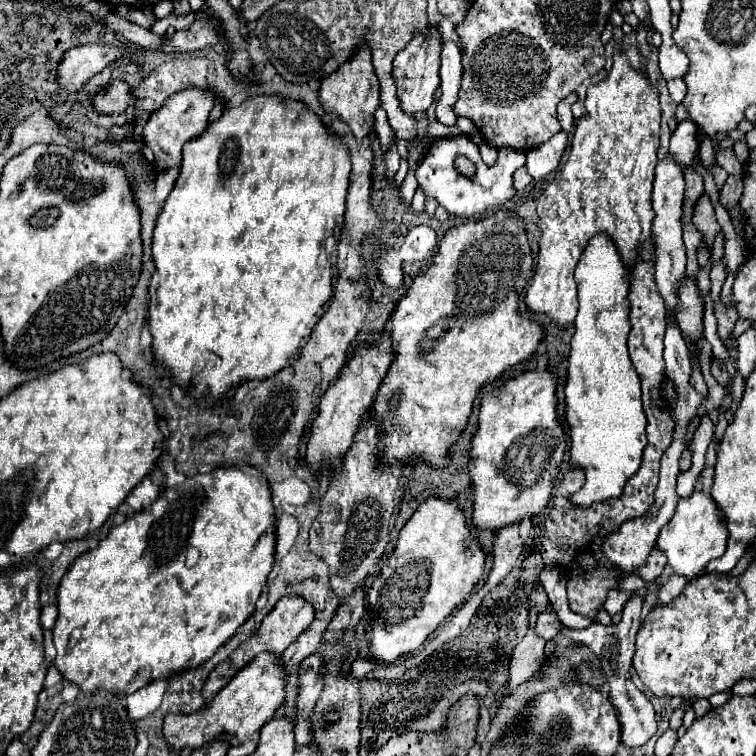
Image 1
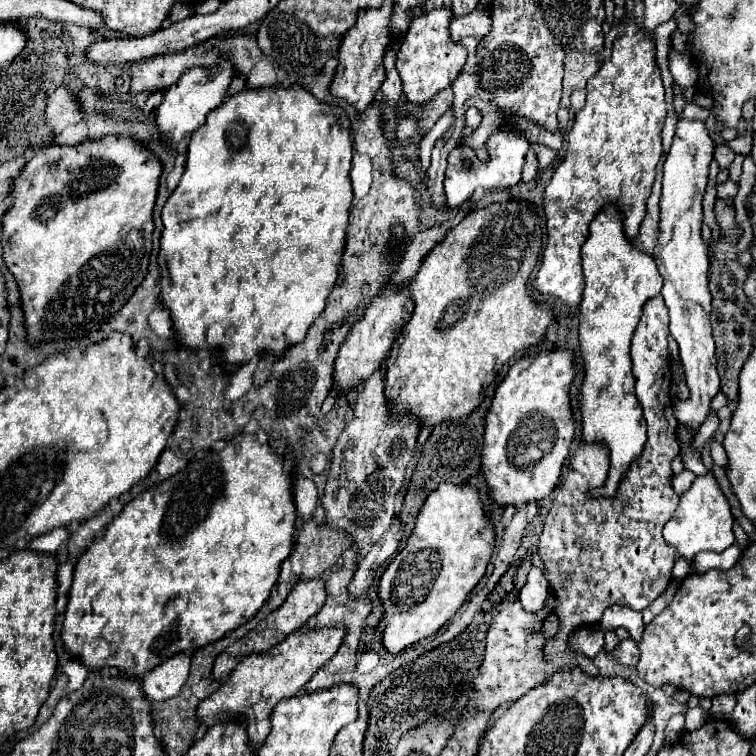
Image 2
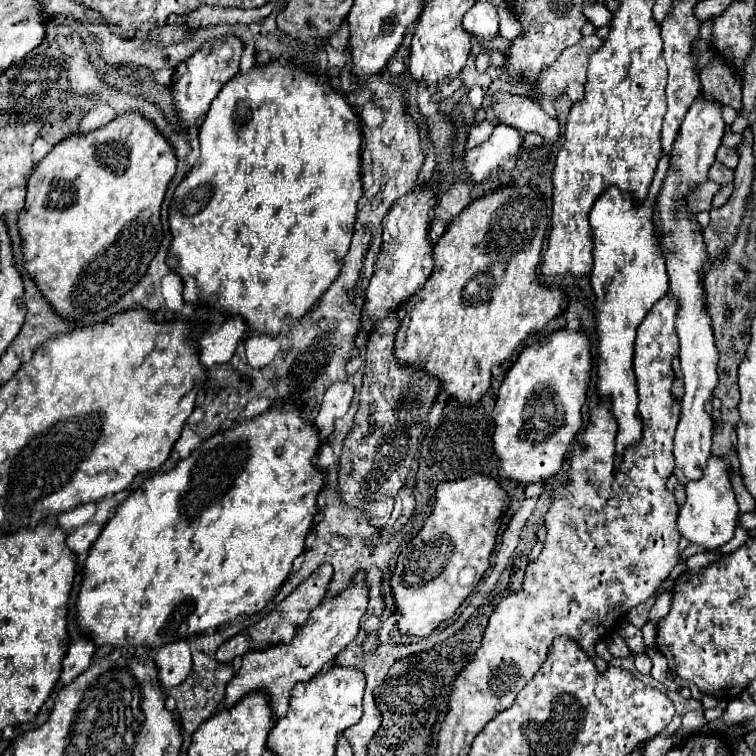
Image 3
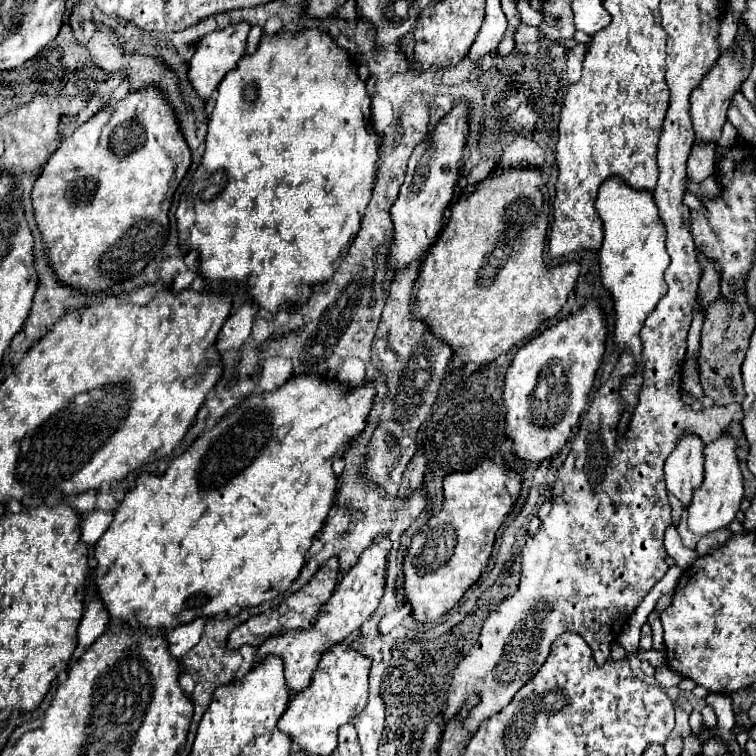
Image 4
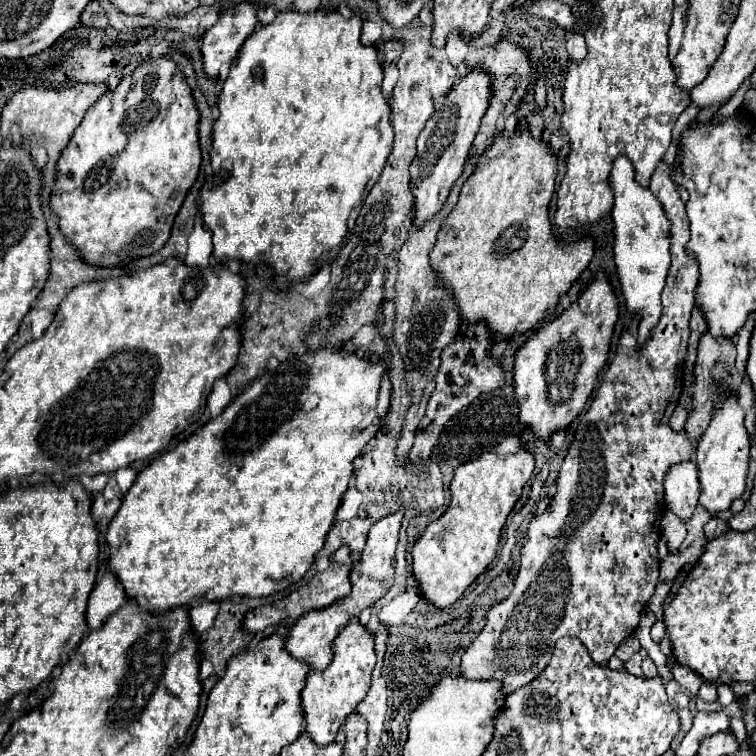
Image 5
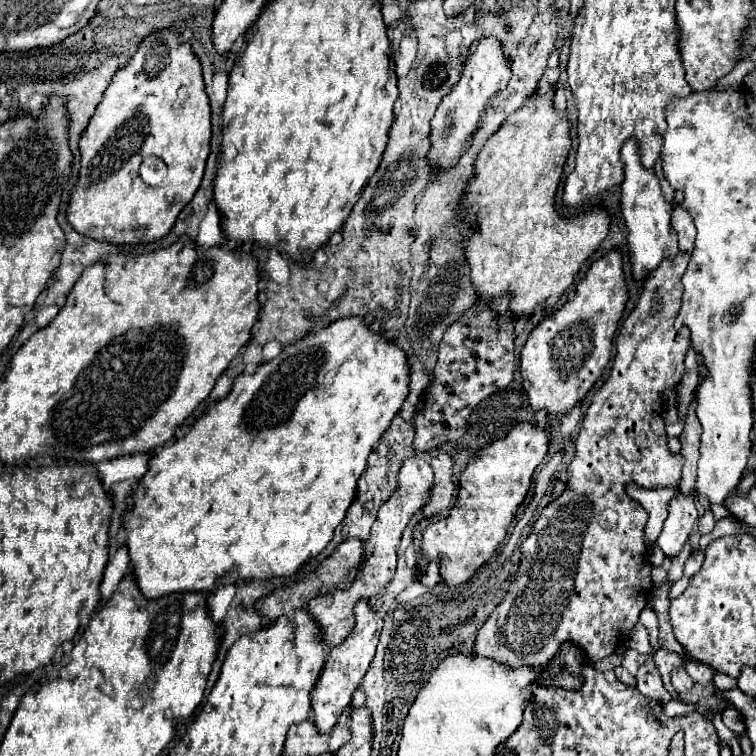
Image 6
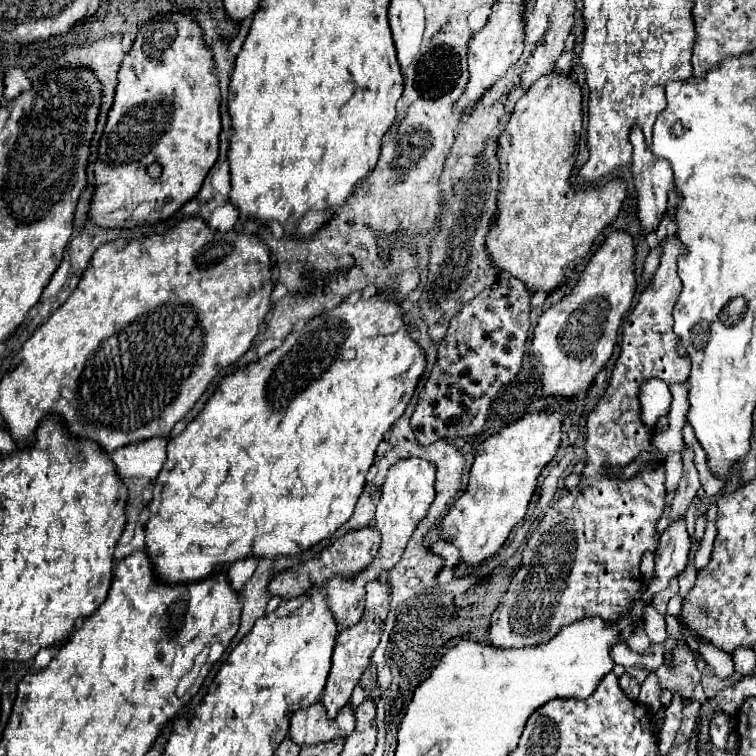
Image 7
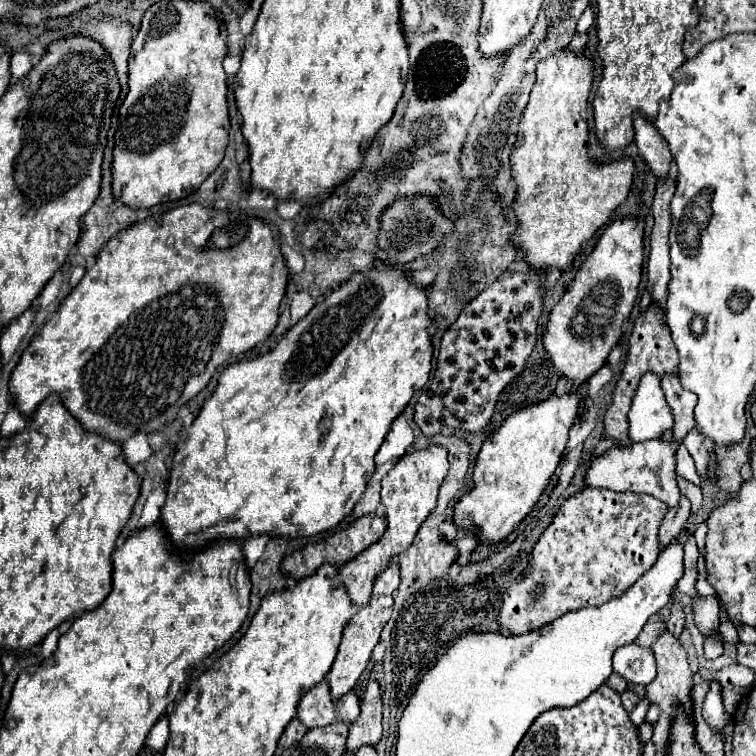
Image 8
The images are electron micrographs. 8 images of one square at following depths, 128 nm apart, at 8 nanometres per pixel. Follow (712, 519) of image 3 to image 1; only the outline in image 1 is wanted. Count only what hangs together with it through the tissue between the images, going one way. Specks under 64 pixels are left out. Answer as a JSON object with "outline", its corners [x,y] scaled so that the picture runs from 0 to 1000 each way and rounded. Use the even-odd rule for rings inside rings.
{"outline":[[[918,648],[910,659],[897,661],[889,688],[873,701],[868,725],[873,725],[881,733],[884,749],[894,759],[918,765],[931,754],[931,749],[939,741],[952,738],[960,730],[960,717],[963,717],[966,706],[963,706],[963,698],[958,690],[960,688],[952,680],[952,672],[947,669],[944,659],[939,653],[931,653],[929,648]]]}

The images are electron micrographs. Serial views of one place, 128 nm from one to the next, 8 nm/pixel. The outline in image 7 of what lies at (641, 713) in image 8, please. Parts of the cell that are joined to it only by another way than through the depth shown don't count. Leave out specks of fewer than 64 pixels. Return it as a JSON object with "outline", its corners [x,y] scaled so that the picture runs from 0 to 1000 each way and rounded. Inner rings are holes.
{"outline":[[[860,889],[857,892],[857,897],[852,899],[852,905],[849,905],[849,910],[847,910],[847,921],[844,921],[844,929],[849,931],[849,934],[854,934],[862,944],[865,942],[870,942],[870,937],[873,937],[873,907],[870,907],[870,897],[868,897],[868,892],[865,889]]]}

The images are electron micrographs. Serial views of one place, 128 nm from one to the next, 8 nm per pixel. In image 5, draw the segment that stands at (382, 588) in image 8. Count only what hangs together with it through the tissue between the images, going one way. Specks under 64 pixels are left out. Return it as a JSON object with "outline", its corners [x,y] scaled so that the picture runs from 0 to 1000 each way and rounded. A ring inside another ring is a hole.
{"outline":[[[468,815],[466,823],[450,836],[450,841],[442,849],[442,870],[431,886],[413,889],[405,899],[405,907],[399,913],[399,937],[402,937],[402,952],[405,952],[405,968],[413,974],[413,979],[421,987],[431,987],[442,981],[447,963],[455,958],[458,947],[468,942],[474,929],[484,921],[489,910],[489,892],[497,876],[495,868],[495,839],[484,833],[484,828],[476,825],[476,820]]]}

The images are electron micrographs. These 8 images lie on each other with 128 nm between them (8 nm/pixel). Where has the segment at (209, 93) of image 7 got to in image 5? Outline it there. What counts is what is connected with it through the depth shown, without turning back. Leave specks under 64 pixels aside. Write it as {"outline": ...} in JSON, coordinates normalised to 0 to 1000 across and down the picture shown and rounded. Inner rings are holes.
{"outline":[[[204,74],[188,82],[119,143],[90,196],[85,196],[85,206],[77,212],[77,238],[66,262],[66,275],[77,283],[79,304],[106,328],[106,339],[116,349],[167,352],[172,349],[169,339],[196,339],[220,323],[228,294],[265,228],[262,159],[265,151],[254,116],[225,74]]]}

